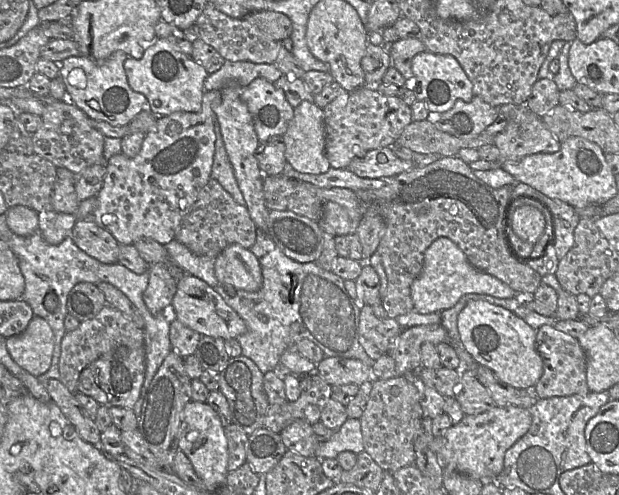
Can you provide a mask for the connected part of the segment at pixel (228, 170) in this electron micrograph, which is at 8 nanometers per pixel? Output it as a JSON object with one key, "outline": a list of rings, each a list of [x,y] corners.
{"outline":[[[217,121],[215,123],[215,133],[215,153],[211,178],[217,180],[222,187],[230,193],[235,202],[241,205],[246,205],[243,194],[239,189],[234,170],[229,161]]]}

